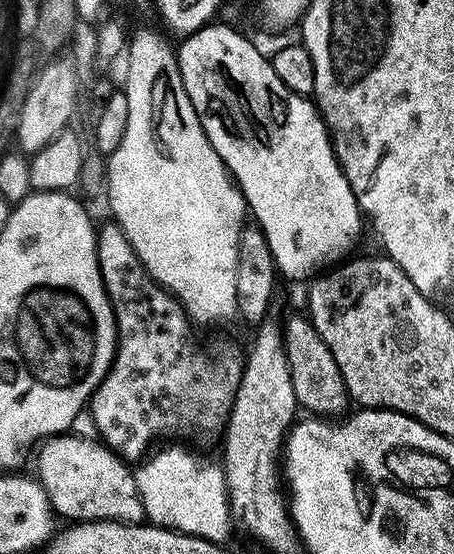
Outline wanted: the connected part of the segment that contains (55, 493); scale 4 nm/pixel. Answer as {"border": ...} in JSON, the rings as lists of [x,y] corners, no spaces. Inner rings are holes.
{"border":[[[74,433],[55,435],[39,447],[36,477],[55,513],[80,522],[141,523],[144,511],[134,470],[101,441]]]}

